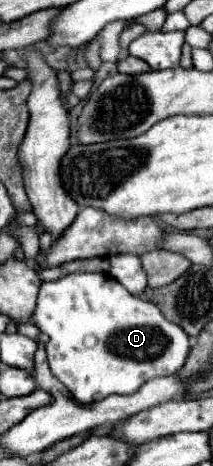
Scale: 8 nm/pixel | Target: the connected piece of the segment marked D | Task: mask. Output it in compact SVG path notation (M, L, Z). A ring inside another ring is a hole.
M75 272L41 284L31 324L49 336L45 350L51 372L81 404L91 404L111 394L133 394L147 378L179 372L189 354L189 336L183 328L167 322L153 302L129 294L115 278L99 272Z

